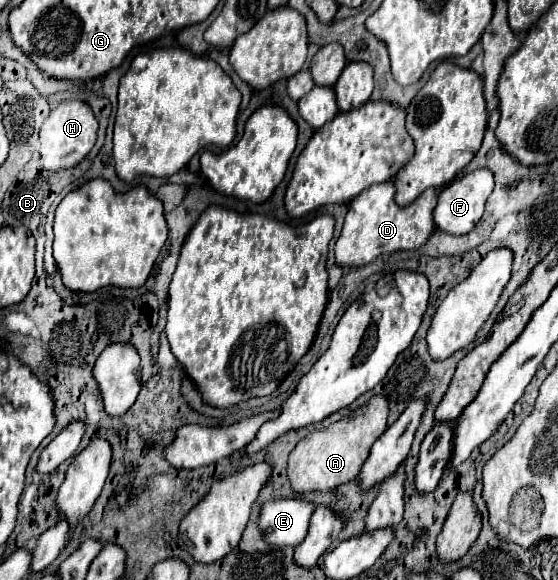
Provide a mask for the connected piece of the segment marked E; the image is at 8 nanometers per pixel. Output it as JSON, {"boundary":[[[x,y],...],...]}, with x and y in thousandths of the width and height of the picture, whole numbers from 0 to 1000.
{"boundary":[[[496,859],[468,872],[464,914],[489,941],[532,941],[547,928],[565,872],[547,862]]]}

